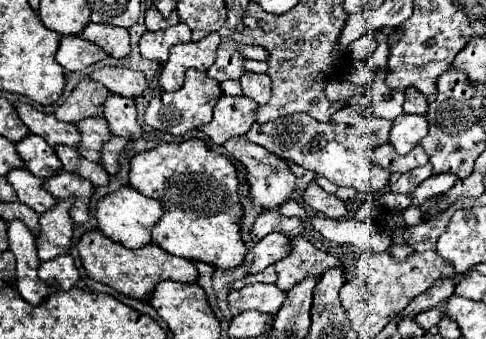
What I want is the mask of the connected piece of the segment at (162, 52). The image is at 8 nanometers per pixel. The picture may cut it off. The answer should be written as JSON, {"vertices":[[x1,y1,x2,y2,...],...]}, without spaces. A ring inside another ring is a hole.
{"vertices":[[182,22,158,32,144,32,140,38,140,54,148,60,166,62,170,48,180,42,190,42,190,28]]}

